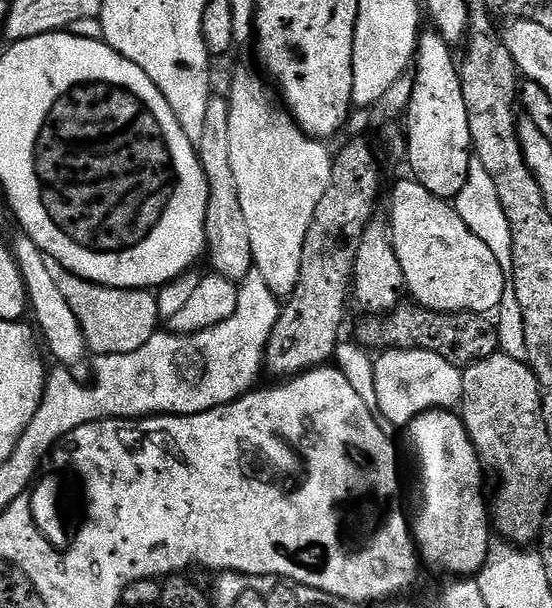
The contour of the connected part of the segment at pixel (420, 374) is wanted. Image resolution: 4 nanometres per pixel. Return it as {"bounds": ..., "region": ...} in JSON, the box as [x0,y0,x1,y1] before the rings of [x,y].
{"bounds":[374,348,463,429],"region":[[[391,348],[379,356],[382,357],[374,360],[377,412],[384,414],[395,429],[405,429],[425,412],[450,410],[461,405],[463,369],[440,358],[440,354],[419,348]]]}

